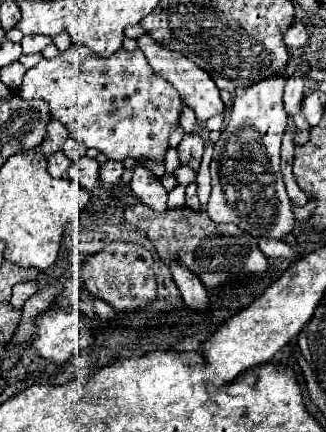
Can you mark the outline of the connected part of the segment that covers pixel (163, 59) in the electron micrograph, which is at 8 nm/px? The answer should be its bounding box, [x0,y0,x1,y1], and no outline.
[137,35,225,121]

